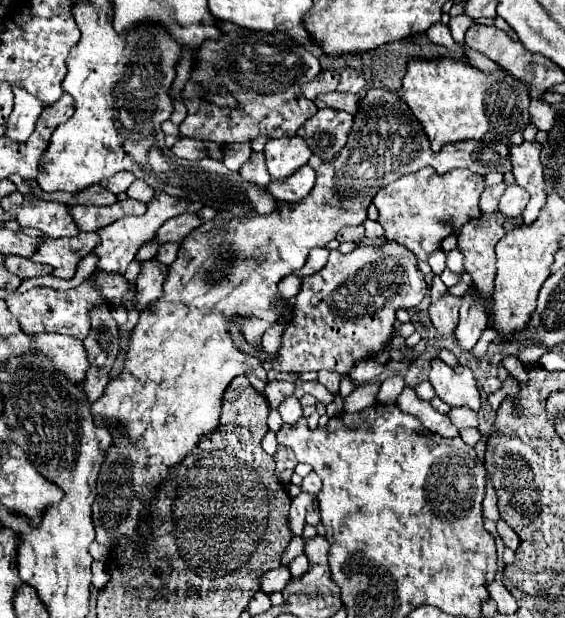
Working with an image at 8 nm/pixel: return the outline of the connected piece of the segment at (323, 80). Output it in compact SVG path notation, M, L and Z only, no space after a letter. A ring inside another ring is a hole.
M322 70L312 82L304 84L304 96L306 96L308 100L314 100L314 98L316 98L318 94L322 94L322 92L332 92L332 90L336 90L338 82L340 82L340 74L338 74L336 70Z

